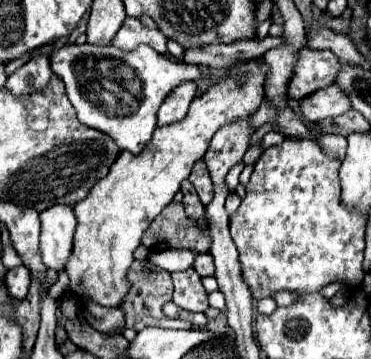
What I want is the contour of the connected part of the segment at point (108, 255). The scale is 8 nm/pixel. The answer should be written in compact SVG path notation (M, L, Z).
M256 61L238 63L236 67L238 73L246 73L242 85L236 85L230 69L216 75L212 87L192 101L190 111L182 121L158 127L142 153L134 155L122 151L110 173L92 187L84 201L74 205L78 225L66 273L70 277L70 287L76 289L78 295L108 309L122 305L128 295L126 273L134 261L134 251L142 243L146 227L172 201L194 163L204 157L212 135L222 125L250 117L258 109L262 101L264 73Z

